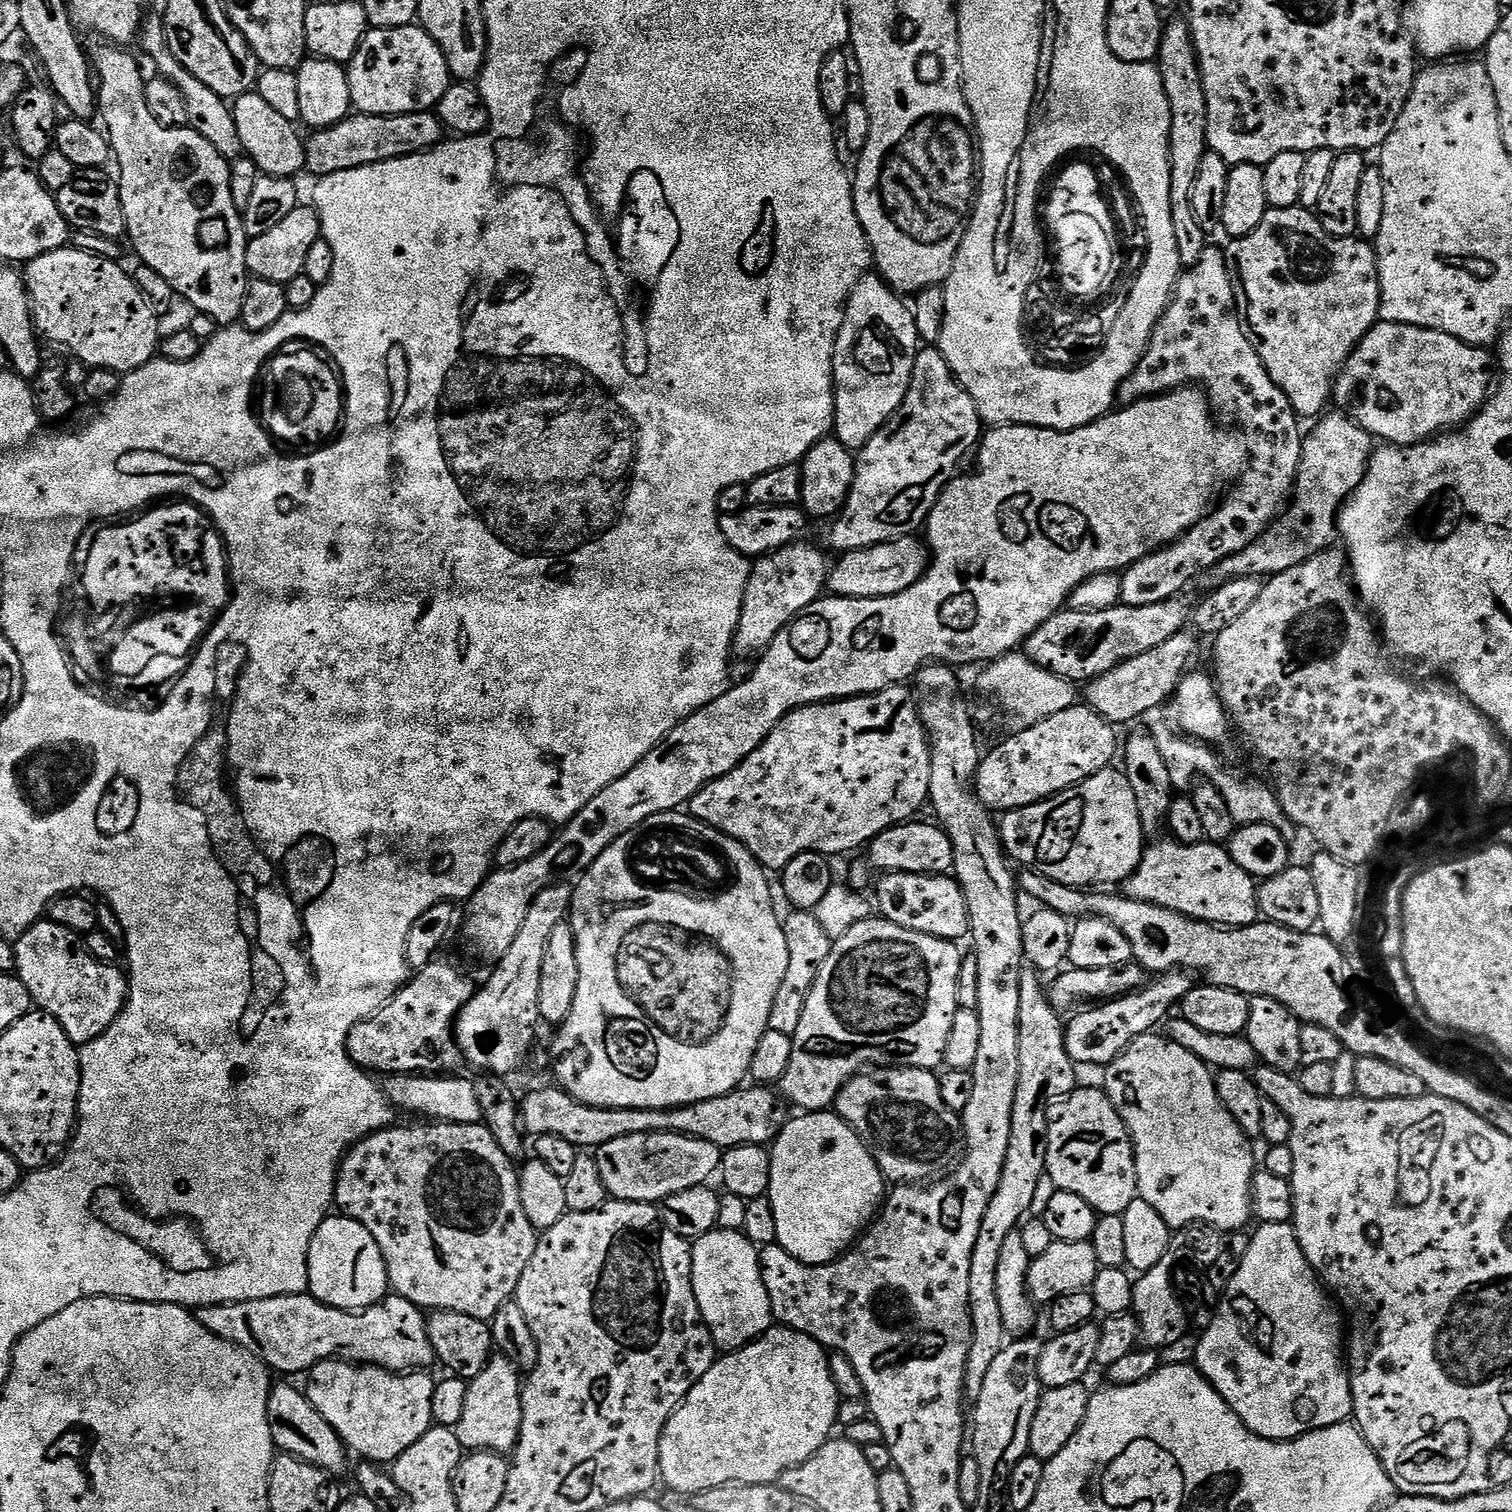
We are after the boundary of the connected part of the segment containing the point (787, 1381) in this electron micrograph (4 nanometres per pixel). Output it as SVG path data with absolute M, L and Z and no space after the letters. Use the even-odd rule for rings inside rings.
M773 1326L752 1343L721 1355L668 1419L660 1439L663 1483L685 1494L727 1484L775 1484L783 1472L806 1462L833 1435L841 1399L824 1345L793 1328Z

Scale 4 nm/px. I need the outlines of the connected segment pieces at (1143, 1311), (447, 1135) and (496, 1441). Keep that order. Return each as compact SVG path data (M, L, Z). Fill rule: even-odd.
M1192 1226L1180 1230L1173 1235L1171 1250L1159 1260L1154 1267L1139 1273L1138 1279L1132 1286L1132 1307L1138 1323L1143 1343L1149 1348L1163 1350L1189 1335L1190 1321L1181 1297L1172 1289L1172 1271L1176 1268L1180 1256L1176 1252L1197 1252L1201 1265L1215 1264L1220 1255L1226 1250L1226 1240L1219 1228L1211 1226Z
M420 1122L417 1128L400 1127L393 1126L385 1128L382 1132L373 1132L371 1136L365 1136L360 1143L348 1149L336 1170L335 1207L343 1215L366 1226L370 1234L374 1234L374 1242L378 1242L378 1250L382 1250L382 1258L388 1271L388 1282L395 1295L414 1302L422 1310L470 1314L470 1318L490 1322L494 1314L515 1297L522 1273L526 1270L530 1258L534 1258L538 1239L538 1229L532 1225L530 1218L526 1218L526 1210L522 1210L517 1165L512 1165L515 1163L505 1154L502 1146L498 1146L498 1142L492 1137L492 1131L480 1122L475 1124Z
M493 1355L482 1374L470 1381L462 1418L456 1423L455 1434L461 1449L473 1452L508 1454L520 1439L522 1426L522 1376L516 1365L505 1356Z

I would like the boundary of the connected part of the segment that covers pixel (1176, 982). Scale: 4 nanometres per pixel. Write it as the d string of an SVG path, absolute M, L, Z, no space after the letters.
M1173 970L1163 973L1159 978L1153 979L1143 988L1127 996L1089 1007L1092 1008L1089 1012L1077 1011L1077 1016L1072 1021L1069 1019L1064 1025L1066 1050L1073 1064L1113 1064L1136 1039L1159 1029L1169 1019L1173 1009L1184 1001L1186 994L1190 994L1193 986L1193 977L1187 971Z

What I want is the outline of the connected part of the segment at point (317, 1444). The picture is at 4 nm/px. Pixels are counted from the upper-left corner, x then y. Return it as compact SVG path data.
M273 1383L268 1403L268 1417L272 1440L281 1453L297 1456L299 1460L318 1466L329 1474L337 1474L336 1472L343 1470L346 1455L343 1440L326 1422L326 1418L318 1414L318 1410L301 1389L299 1392L292 1384Z

